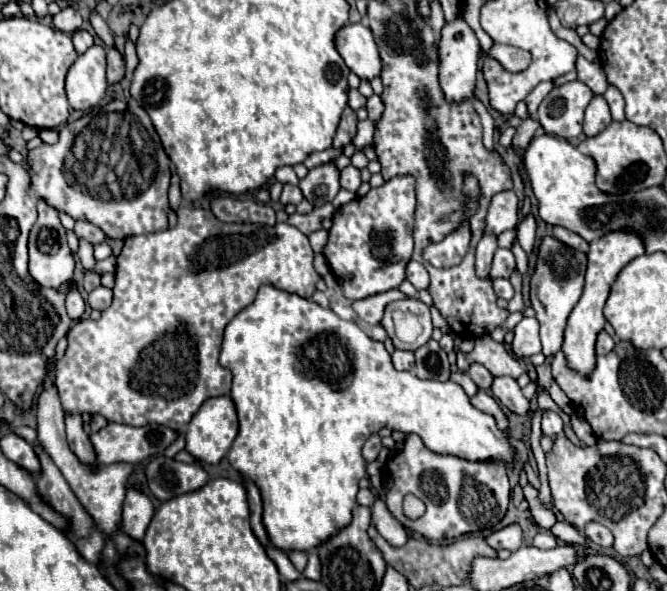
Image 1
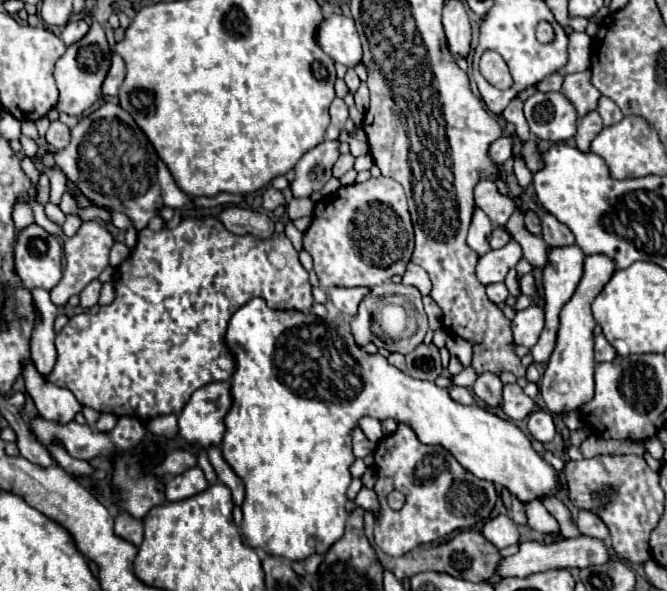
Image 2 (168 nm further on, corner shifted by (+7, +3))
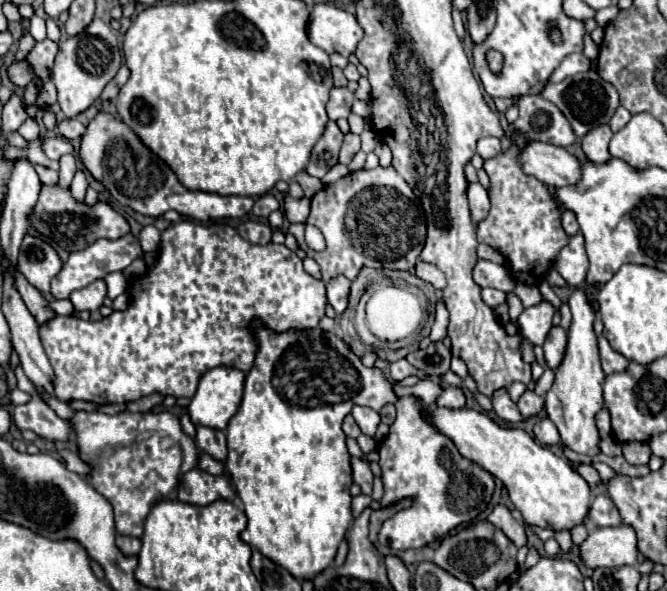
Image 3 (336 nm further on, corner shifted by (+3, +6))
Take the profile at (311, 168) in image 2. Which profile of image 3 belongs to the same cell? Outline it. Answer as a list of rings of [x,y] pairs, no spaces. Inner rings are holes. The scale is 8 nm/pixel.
[[[328,121],[322,137],[318,139],[318,143],[312,149],[312,157],[310,157],[306,171],[310,175],[322,179],[338,163],[338,151],[340,151],[342,139],[344,139],[344,135],[338,129],[338,125],[334,121]]]

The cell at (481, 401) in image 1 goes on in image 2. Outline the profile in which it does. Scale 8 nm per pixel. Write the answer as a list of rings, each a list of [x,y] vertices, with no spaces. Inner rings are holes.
[[[454,386],[450,390],[450,396],[460,402],[460,404],[474,404],[474,394],[468,390],[468,388],[462,388],[462,386]]]

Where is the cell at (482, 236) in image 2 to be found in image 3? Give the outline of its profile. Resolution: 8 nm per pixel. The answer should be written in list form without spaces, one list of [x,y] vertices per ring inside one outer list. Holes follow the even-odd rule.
[[[468,183],[468,201],[470,201],[472,221],[480,223],[490,211],[490,199],[486,189],[480,183]]]

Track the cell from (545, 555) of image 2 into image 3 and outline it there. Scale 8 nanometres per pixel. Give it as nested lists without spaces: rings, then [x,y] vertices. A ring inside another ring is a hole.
[[[630,525],[592,527],[588,539],[578,547],[580,557],[592,569],[622,567],[638,563],[636,533]]]

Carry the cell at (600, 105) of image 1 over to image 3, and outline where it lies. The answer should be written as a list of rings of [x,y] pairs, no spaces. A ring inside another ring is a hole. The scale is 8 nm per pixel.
[[[600,125],[592,129],[584,139],[582,139],[582,151],[592,163],[602,165],[604,161],[610,161],[612,155],[608,151],[608,141],[612,139],[612,131],[608,125]]]

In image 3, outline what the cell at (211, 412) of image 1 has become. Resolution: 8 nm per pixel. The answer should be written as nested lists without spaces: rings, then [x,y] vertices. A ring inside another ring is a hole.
[[[216,367],[204,373],[198,391],[188,407],[194,425],[226,429],[230,417],[238,411],[244,391],[244,373],[232,367]]]

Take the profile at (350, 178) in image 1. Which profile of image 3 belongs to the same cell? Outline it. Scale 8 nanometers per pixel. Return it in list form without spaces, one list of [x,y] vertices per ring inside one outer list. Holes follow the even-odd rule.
[[[346,133],[344,135],[344,143],[340,149],[340,163],[348,165],[352,161],[352,157],[360,151],[360,135],[354,133]]]

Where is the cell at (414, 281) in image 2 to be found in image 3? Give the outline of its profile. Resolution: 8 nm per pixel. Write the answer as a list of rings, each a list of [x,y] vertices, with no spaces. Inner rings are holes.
[[[418,259],[418,263],[416,263],[416,275],[418,275],[422,281],[432,283],[436,289],[444,289],[444,285],[446,285],[446,277],[444,277],[444,273],[442,273],[436,265],[424,263],[424,261],[420,261],[420,259]]]

